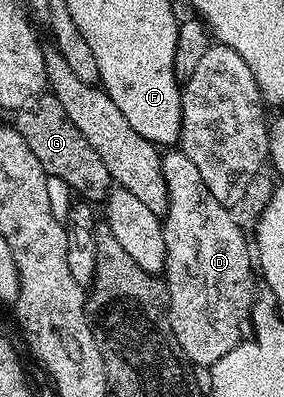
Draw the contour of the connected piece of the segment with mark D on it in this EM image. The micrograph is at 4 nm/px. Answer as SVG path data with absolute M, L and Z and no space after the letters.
M169 148L161 156L160 162L168 192L168 209L162 218L166 239L166 263L162 280L168 287L170 327L174 331L174 339L178 339L178 347L182 347L184 357L189 363L193 366L211 367L218 363L218 359L222 359L222 355L238 347L249 332L252 304L256 302L258 288L254 253L250 248L249 238L248 241L244 238L239 223L232 218L233 210L214 199L202 181L201 172L194 167L193 160L188 159L181 148Z

